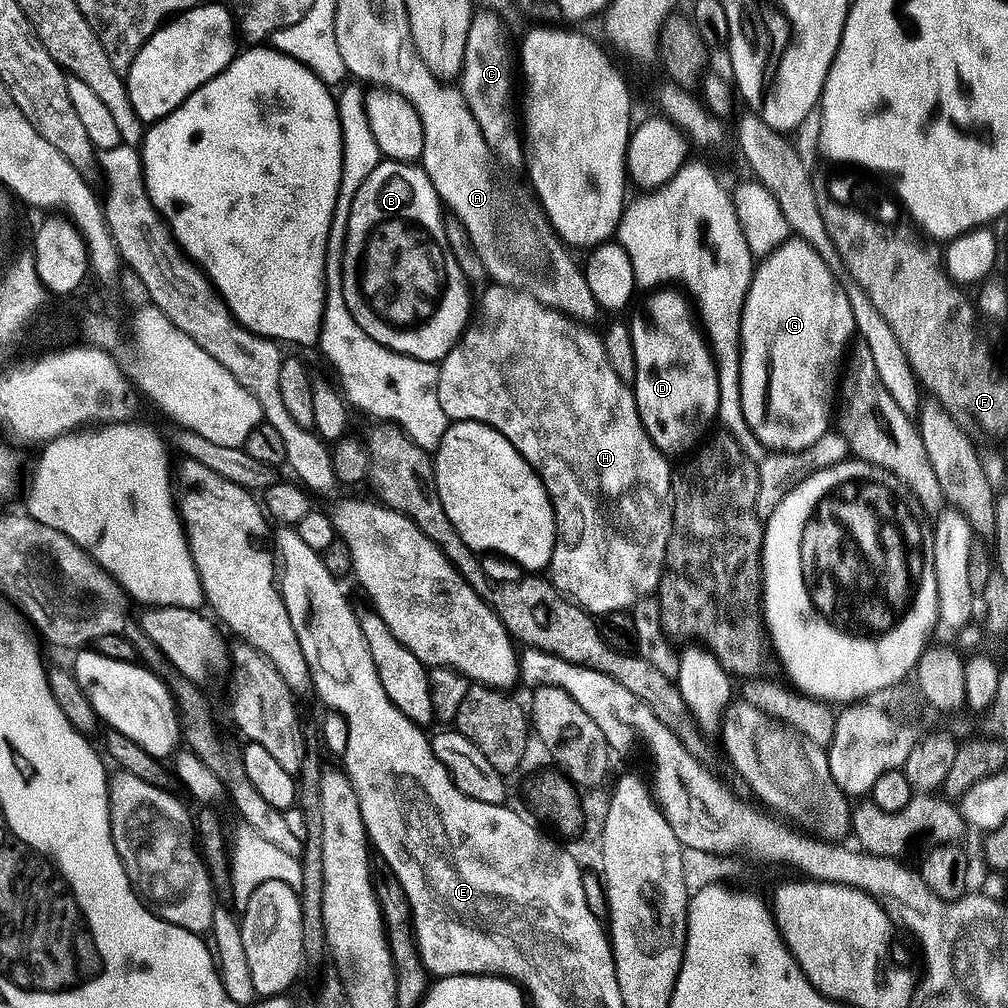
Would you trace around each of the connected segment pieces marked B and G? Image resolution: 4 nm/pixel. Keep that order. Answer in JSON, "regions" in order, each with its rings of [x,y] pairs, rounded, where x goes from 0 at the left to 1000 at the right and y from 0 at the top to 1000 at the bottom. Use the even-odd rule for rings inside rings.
{"regions":[[[[381,159],[374,165],[369,173],[359,182],[359,188],[352,190],[350,196],[350,207],[347,208],[346,230],[343,232],[342,252],[341,252],[341,291],[343,292],[343,304],[347,304],[347,312],[351,312],[351,319],[375,339],[375,343],[383,343],[383,347],[391,347],[400,353],[406,353],[419,359],[427,359],[436,362],[452,346],[464,328],[466,318],[470,313],[470,294],[469,287],[464,281],[464,277],[458,272],[450,252],[444,246],[444,233],[440,227],[442,221],[442,207],[437,200],[435,188],[431,188],[431,181],[422,173],[420,166],[412,162],[397,163],[393,159]]],[[[783,236],[768,252],[764,252],[751,265],[746,276],[746,283],[740,296],[740,304],[736,312],[736,407],[740,407],[740,419],[744,419],[744,427],[758,439],[763,449],[767,448],[795,448],[804,446],[823,427],[827,417],[827,398],[831,393],[831,378],[835,373],[835,362],[846,344],[850,327],[847,309],[844,308],[843,297],[837,291],[836,285],[829,278],[819,260],[809,250],[800,239],[793,236]]]]}

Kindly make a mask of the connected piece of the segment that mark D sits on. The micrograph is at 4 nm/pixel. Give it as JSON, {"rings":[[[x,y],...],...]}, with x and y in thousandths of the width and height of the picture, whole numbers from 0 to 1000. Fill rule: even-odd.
{"rings":[[[651,288],[646,294],[647,299],[636,310],[628,309],[625,316],[629,355],[633,355],[629,382],[633,411],[641,431],[656,448],[686,449],[699,436],[698,428],[711,420],[714,368],[710,366],[710,356],[706,354],[697,328],[688,320],[688,310],[680,291]]]}

